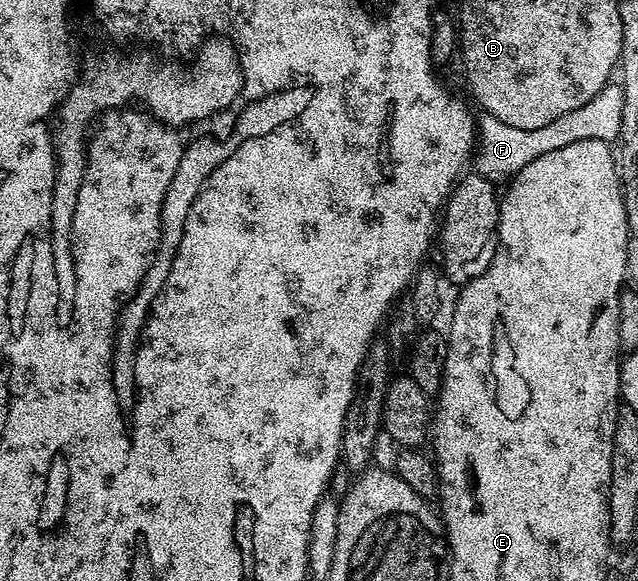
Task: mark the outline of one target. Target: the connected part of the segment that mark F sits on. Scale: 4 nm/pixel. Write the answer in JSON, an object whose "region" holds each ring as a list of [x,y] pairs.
{"region":[[[607,85],[596,93],[596,97],[592,97],[592,101],[580,105],[580,109],[564,113],[564,117],[556,117],[552,125],[544,125],[540,129],[515,129],[512,125],[504,125],[504,121],[496,121],[496,117],[482,113],[476,119],[476,171],[489,183],[502,185],[520,173],[528,161],[536,161],[536,157],[544,157],[544,153],[552,153],[552,149],[564,149],[564,145],[572,145],[572,141],[585,139],[610,143],[617,140],[621,133],[622,89],[618,85]]]}

